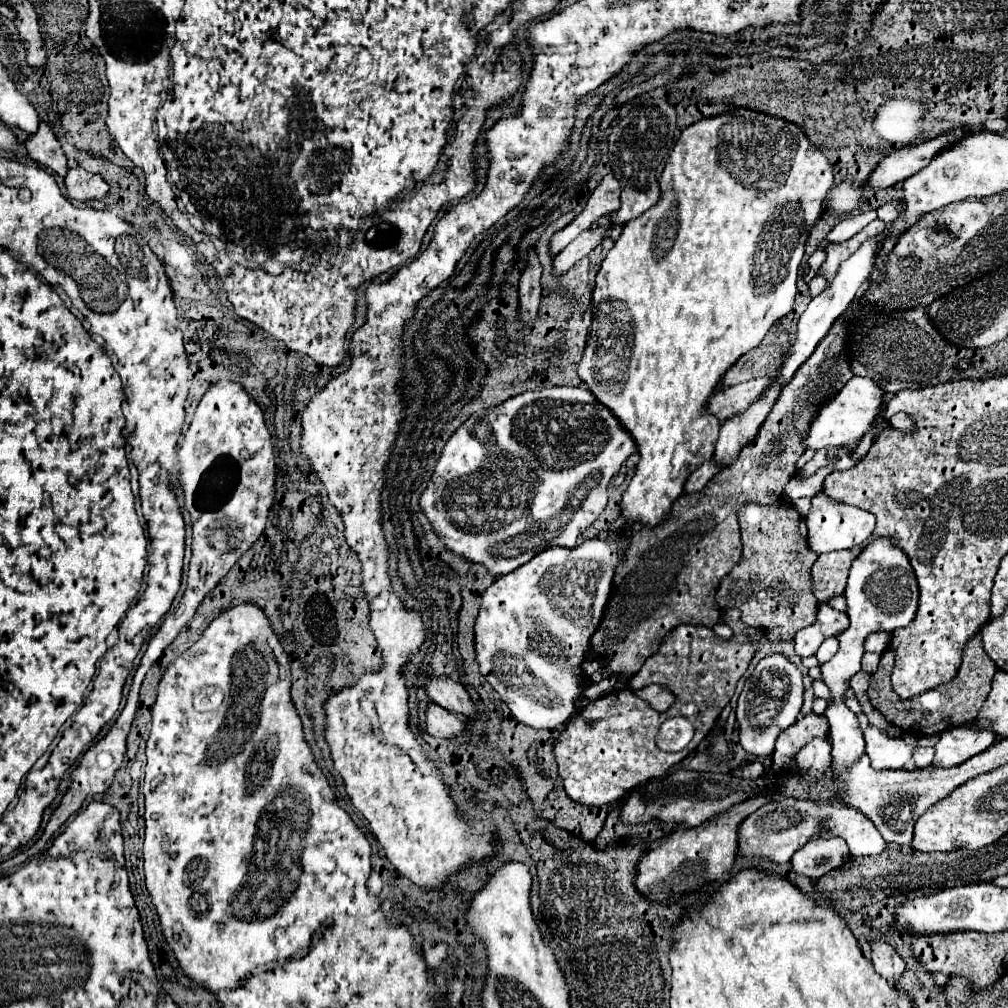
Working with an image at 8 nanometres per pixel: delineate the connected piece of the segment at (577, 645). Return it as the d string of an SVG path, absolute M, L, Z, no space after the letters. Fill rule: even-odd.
M599 537L587 539L573 549L545 549L545 553L533 557L529 565L521 565L521 569L515 569L509 577L499 577L485 591L483 605L475 621L477 663L485 679L521 723L535 729L557 729L573 717L575 701L583 697L583 689L589 685L585 677L579 677L581 663L585 661L589 641L603 619L613 591L613 573L625 557L625 551L627 543L611 543Z

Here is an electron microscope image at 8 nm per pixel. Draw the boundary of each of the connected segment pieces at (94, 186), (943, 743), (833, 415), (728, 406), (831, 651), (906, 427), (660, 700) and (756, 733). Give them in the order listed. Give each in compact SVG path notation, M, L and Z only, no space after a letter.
M69 169L65 175L65 187L67 195L75 201L93 201L93 199L103 199L109 191L109 185L101 175L93 175L85 169Z
M965 727L949 729L941 735L939 743L935 745L935 765L961 765L969 757L975 757L977 753L985 751L997 741L997 735L993 731L973 731Z
M853 377L853 381L849 381L849 385L845 385L845 389L837 393L837 397L833 397L833 401L821 405L813 425L809 427L809 437L805 439L805 447L815 451L823 447L845 447L849 449L849 455L853 455L861 439L873 427L875 419L881 415L883 403L885 403L885 393L873 379Z
M759 377L733 387L725 387L711 397L709 411L713 411L717 419L725 423L727 419L743 413L751 403L755 403L773 385L773 381L773 377Z
M829 637L821 644L815 656L820 663L825 663L833 657L838 648L837 637Z
M897 413L897 415L893 415L893 417L891 417L891 425L895 425L897 429L901 429L903 433L909 433L909 431L915 427L915 423L909 419L907 413Z
M649 685L649 687L641 689L641 691L637 691L635 695L645 699L655 711L665 711L675 701L675 695L667 687L663 687L663 685Z
M767 655L757 663L751 677L745 681L737 705L737 723L741 747L755 757L767 757L775 749L775 739L781 731L797 721L803 705L803 673L785 655Z

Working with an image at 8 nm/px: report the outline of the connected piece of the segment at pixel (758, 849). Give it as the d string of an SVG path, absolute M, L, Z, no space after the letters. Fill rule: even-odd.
M775 799L757 809L741 823L739 849L745 857L763 857L775 863L787 863L797 849L807 845L815 835L821 835L823 827L829 835L843 837L853 855L877 855L885 851L885 839L859 809L847 805L817 805L809 799ZM751 839L757 839L755 847L749 845Z

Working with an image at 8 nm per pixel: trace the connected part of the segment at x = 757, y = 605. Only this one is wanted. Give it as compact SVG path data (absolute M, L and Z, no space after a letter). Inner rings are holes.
M787 501L741 505L737 519L741 525L743 557L733 567L733 573L721 579L715 599L721 609L737 607L743 613L741 619L749 627L761 627L769 639L793 639L817 615L817 603L809 591L809 569L817 553L809 549L805 521Z

